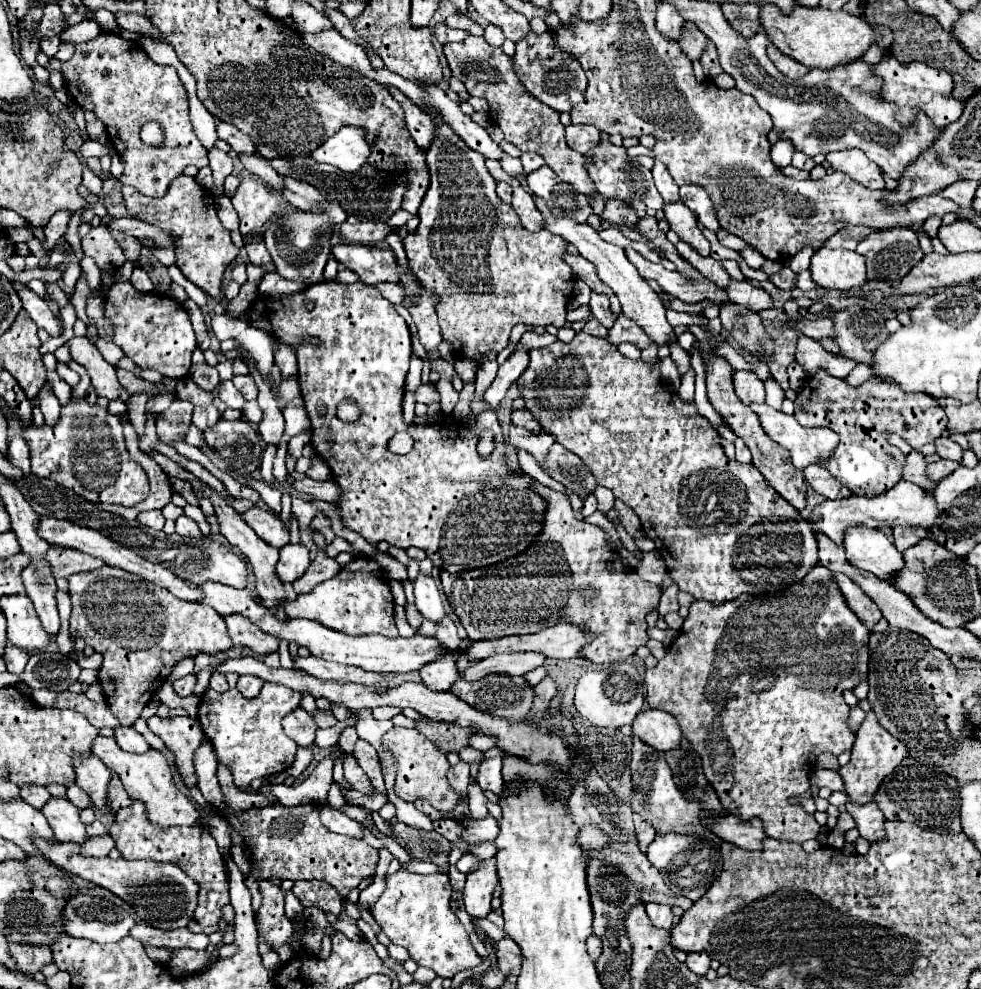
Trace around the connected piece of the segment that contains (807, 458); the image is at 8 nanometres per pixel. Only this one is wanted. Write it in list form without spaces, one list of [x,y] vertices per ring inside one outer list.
[[[752,403],[750,409],[758,415],[762,429],[792,455],[792,463],[804,469],[816,463],[820,457],[828,457],[838,443],[838,435],[826,427],[808,429],[802,427],[794,415],[772,409],[766,403]]]

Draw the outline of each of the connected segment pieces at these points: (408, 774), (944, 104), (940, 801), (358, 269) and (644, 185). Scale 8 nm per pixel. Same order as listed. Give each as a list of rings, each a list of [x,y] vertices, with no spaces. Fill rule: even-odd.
[[[392,727],[382,737],[385,747],[390,747],[390,751],[396,757],[398,773],[396,773],[396,785],[394,791],[400,799],[404,801],[416,801],[416,799],[426,799],[432,807],[436,807],[442,813],[448,813],[456,803],[458,795],[450,787],[446,773],[450,769],[448,759],[444,753],[440,753],[422,733],[416,729],[406,729],[406,727]]]
[[[884,55],[882,61],[874,65],[874,71],[884,79],[884,99],[896,101],[896,105],[900,107],[900,121],[904,125],[908,125],[912,121],[912,115],[920,109],[926,111],[926,115],[936,123],[936,127],[942,129],[960,119],[964,105],[952,97],[952,76],[948,71],[936,71],[920,61],[900,63],[892,55]]]
[[[904,759],[892,775],[888,775],[876,795],[874,803],[880,807],[888,821],[910,821],[918,827],[942,833],[960,833],[960,795],[958,781],[950,775],[936,771],[930,765],[924,765],[916,759]]]
[[[342,243],[332,249],[332,255],[336,257],[336,261],[344,263],[350,271],[354,271],[360,277],[360,281],[368,285],[378,285],[384,281],[400,283],[394,253],[388,249]]]
[[[600,141],[592,151],[588,151],[586,155],[586,167],[588,173],[592,175],[592,181],[596,183],[596,189],[600,195],[604,195],[606,199],[616,197],[616,199],[624,199],[628,201],[636,211],[642,211],[642,207],[646,209],[660,209],[660,205],[664,203],[662,195],[658,193],[652,173],[650,169],[638,165],[636,161],[632,161],[626,155],[624,147],[616,147],[610,141]]]

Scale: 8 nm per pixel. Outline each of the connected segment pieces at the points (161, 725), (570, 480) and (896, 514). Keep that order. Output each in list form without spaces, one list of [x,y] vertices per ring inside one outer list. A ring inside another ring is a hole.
[[[154,715],[148,719],[148,727],[174,753],[182,781],[186,785],[196,785],[192,757],[194,757],[194,751],[202,743],[202,737],[204,737],[204,733],[200,731],[198,719],[182,717],[182,715],[164,719],[164,717]]]
[[[554,443],[550,447],[546,457],[546,467],[556,481],[570,487],[574,493],[580,493],[580,491],[592,493],[596,487],[596,479],[592,477],[588,467],[584,467],[580,457],[576,457],[572,451],[562,447],[560,443]]]
[[[900,481],[896,487],[888,489],[884,495],[878,495],[872,499],[864,499],[864,497],[856,497],[856,495],[852,495],[848,499],[840,499],[840,501],[826,499],[812,509],[808,523],[814,525],[826,537],[830,537],[834,543],[842,543],[844,527],[848,527],[852,523],[864,523],[864,525],[876,527],[876,529],[878,527],[896,527],[896,525],[912,525],[912,527],[918,525],[918,527],[924,527],[930,531],[938,523],[938,507],[936,507],[936,499],[932,493],[926,493],[916,483]]]

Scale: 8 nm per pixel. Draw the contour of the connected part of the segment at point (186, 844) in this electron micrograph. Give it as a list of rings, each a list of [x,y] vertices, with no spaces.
[[[134,801],[130,807],[120,809],[115,815],[115,823],[109,830],[112,839],[116,841],[116,849],[122,853],[124,859],[152,859],[152,861],[168,861],[182,867],[182,871],[192,877],[200,891],[198,891],[198,907],[194,917],[188,923],[192,933],[214,933],[216,921],[222,917],[222,907],[230,901],[228,899],[228,873],[224,865],[224,857],[210,835],[208,827],[204,825],[190,825],[190,827],[156,827],[150,823],[146,807],[142,801]]]

